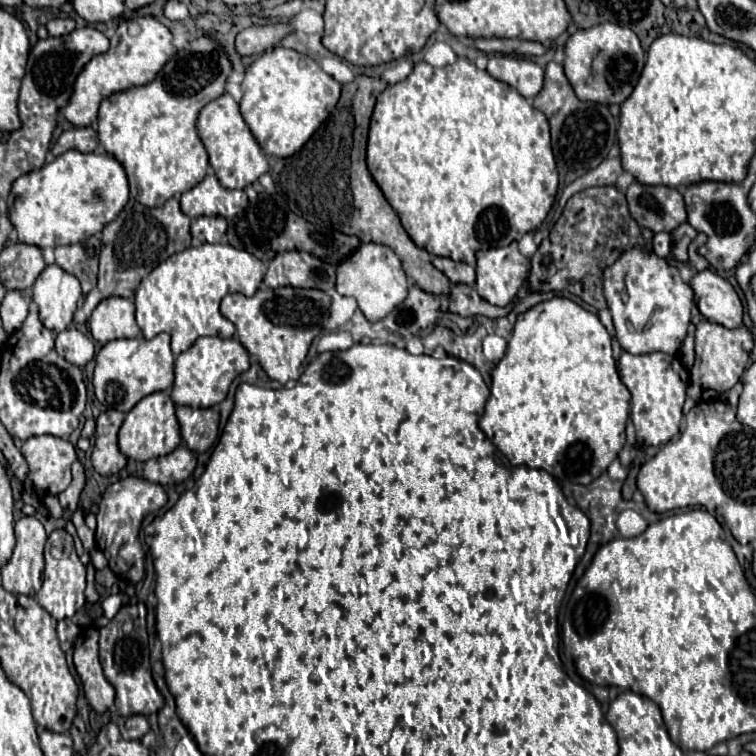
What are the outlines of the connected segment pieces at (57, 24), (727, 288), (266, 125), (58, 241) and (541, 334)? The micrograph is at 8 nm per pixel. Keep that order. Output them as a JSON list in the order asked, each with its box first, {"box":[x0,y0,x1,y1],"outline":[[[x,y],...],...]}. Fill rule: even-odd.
[{"box":[47,19,75,37],"outline":[[[51,19],[47,23],[47,31],[51,37],[61,37],[61,35],[67,35],[75,29],[75,21],[73,19]]]},{"box":[689,269,745,329],"outline":[[[705,269],[697,273],[689,285],[695,291],[695,303],[699,311],[711,323],[719,323],[727,329],[737,329],[743,325],[745,309],[729,281],[719,277],[715,271]]]},{"box":[239,47,341,157],"outline":[[[275,47],[253,61],[245,71],[241,87],[245,93],[239,103],[241,115],[261,149],[275,157],[297,153],[329,117],[341,93],[341,85],[327,75],[315,59],[285,47]]]},{"box":[9,151,129,247],"outline":[[[67,151],[55,157],[51,163],[43,165],[39,171],[27,173],[13,183],[9,195],[9,219],[19,233],[21,243],[37,245],[37,247],[59,247],[73,245],[89,239],[97,231],[101,231],[107,223],[111,223],[119,211],[129,201],[129,181],[123,165],[105,151],[97,153],[81,153]]]},{"box":[479,297,631,485],"outline":[[[553,297],[519,315],[507,353],[493,369],[491,379],[493,383],[479,427],[511,465],[545,469],[557,481],[569,479],[587,485],[607,471],[621,451],[631,395],[619,379],[609,331],[595,313],[579,307],[575,301]]]}]

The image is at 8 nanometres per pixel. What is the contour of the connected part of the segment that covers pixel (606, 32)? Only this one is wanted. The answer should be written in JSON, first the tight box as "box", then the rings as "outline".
{"box":[565,23,645,105],"outline":[[[601,23],[591,29],[579,29],[565,43],[565,75],[581,101],[595,101],[605,105],[621,105],[633,93],[641,71],[645,67],[645,55],[641,43],[629,27],[615,23]]]}

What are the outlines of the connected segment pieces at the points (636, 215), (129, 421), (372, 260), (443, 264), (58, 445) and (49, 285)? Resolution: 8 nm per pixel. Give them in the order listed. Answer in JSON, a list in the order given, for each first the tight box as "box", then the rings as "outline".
[{"box":[627,181,687,233],"outline":[[[633,181],[627,189],[627,203],[631,217],[639,227],[647,227],[653,233],[671,233],[687,219],[683,197],[677,189],[667,185],[643,185]]]},{"box":[119,391,181,461],"outline":[[[165,391],[151,393],[141,399],[125,417],[119,431],[119,449],[125,457],[135,461],[149,461],[155,457],[163,457],[173,451],[181,443],[181,429],[175,417],[175,403]]]},{"box":[337,243,407,321],"outline":[[[365,243],[337,267],[337,293],[353,297],[369,321],[379,321],[405,301],[407,277],[393,249],[377,243]]]},{"box":[433,257,475,285],"outline":[[[433,257],[433,265],[451,281],[451,283],[465,283],[473,285],[475,283],[475,269],[469,267],[467,263],[455,263],[447,257]]]},{"box":[21,435,77,495],"outline":[[[53,435],[31,437],[21,447],[31,469],[31,483],[51,495],[59,495],[71,485],[71,465],[77,461],[75,447]]]},{"box":[33,263,83,331],"outline":[[[55,263],[47,265],[33,285],[33,301],[39,307],[41,323],[55,331],[63,331],[71,325],[81,297],[83,293],[77,277],[61,271]]]}]

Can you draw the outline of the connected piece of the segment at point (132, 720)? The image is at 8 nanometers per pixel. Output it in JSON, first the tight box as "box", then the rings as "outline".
{"box":[125,715,150,739],"outline":[[[131,715],[125,721],[128,739],[141,739],[150,730],[150,725],[143,715]]]}

